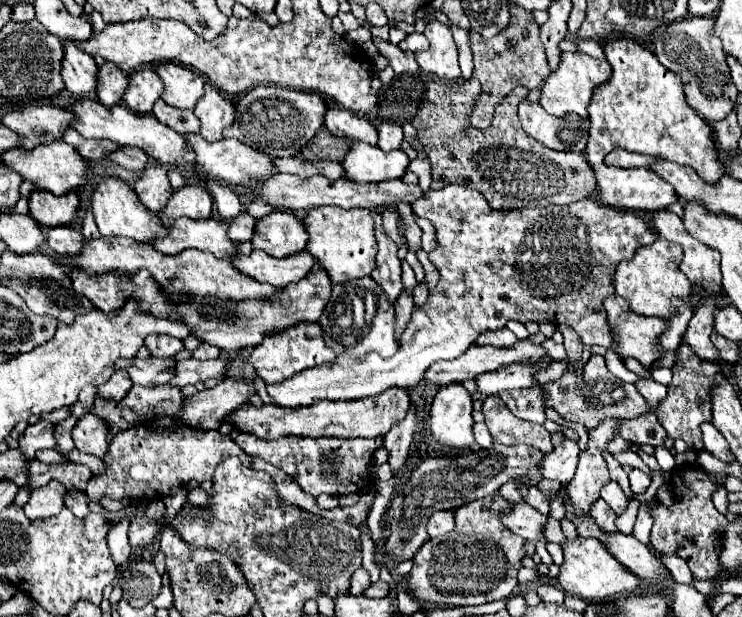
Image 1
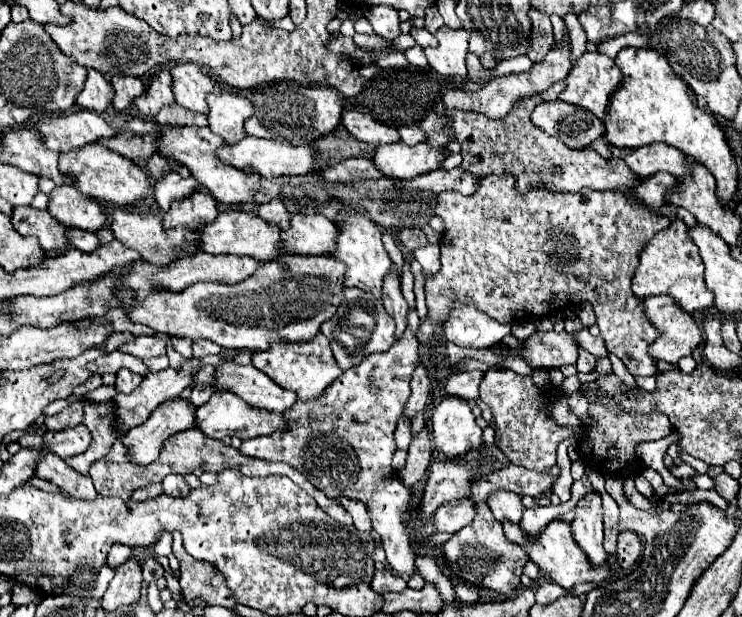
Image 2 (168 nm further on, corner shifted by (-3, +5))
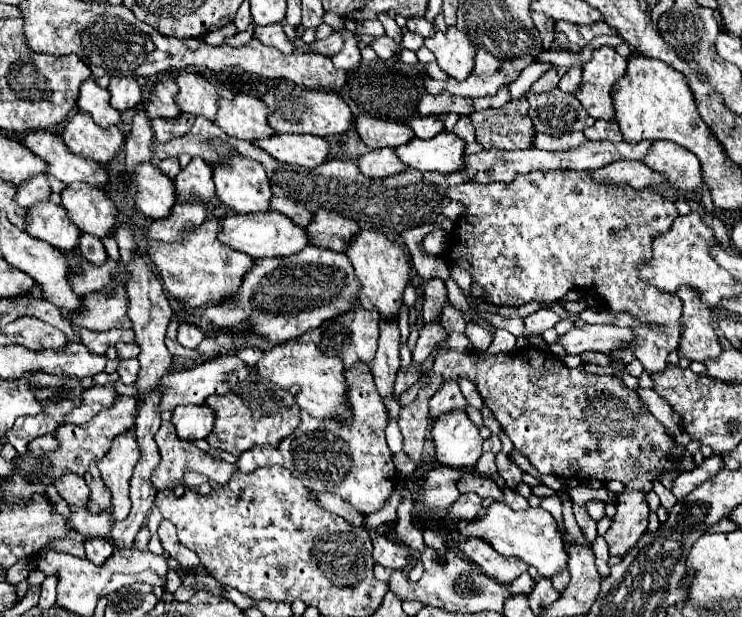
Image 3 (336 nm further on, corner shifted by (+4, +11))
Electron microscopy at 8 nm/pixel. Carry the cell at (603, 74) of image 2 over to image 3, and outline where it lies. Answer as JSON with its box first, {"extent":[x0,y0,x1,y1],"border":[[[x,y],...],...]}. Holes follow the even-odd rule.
{"extent":[574,46,626,120],"border":[[[602,46],[592,52],[592,58],[582,66],[582,82],[574,96],[596,120],[612,120],[612,86],[626,74],[626,60],[614,48]]]}

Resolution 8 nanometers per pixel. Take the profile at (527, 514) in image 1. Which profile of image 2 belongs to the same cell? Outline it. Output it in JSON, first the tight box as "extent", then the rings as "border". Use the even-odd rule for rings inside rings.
{"extent":[487,490,525,522],"border":[[[491,490],[487,504],[497,520],[509,518],[511,522],[521,522],[525,506],[521,504],[521,498],[517,494],[511,494],[507,490]]]}

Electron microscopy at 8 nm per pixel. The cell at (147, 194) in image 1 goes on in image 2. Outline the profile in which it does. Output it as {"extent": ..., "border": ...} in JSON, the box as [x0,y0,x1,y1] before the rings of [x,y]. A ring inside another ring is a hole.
{"extent":[153,172,199,212],"border":[[[171,172],[171,174],[167,174],[167,178],[153,184],[155,200],[157,200],[157,206],[161,208],[161,212],[167,212],[171,202],[191,196],[197,188],[199,188],[199,182],[193,176],[181,178],[177,172]]]}

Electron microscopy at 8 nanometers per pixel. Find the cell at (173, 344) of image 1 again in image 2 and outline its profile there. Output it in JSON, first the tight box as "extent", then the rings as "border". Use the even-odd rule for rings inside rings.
{"extent":[119,336,165,360],"border":[[[137,336],[135,340],[119,346],[119,350],[145,360],[145,358],[155,358],[155,356],[165,356],[165,342],[155,336]]]}

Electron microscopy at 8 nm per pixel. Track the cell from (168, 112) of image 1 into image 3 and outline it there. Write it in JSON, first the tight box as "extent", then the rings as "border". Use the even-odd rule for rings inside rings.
{"extent":[152,112,196,142],"border":[[[180,112],[180,120],[154,118],[152,120],[152,130],[154,130],[156,140],[166,142],[170,138],[176,138],[176,136],[182,136],[182,134],[190,132],[194,120],[196,120],[196,116],[188,116],[188,112]]]}

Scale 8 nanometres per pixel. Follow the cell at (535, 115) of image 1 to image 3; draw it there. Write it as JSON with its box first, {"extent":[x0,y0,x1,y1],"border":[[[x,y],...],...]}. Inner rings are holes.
{"extent":[528,88,594,136],"border":[[[558,88],[544,94],[528,94],[528,102],[528,116],[532,118],[536,132],[562,136],[594,124],[594,118],[584,112],[582,104],[572,94],[566,94]]]}

